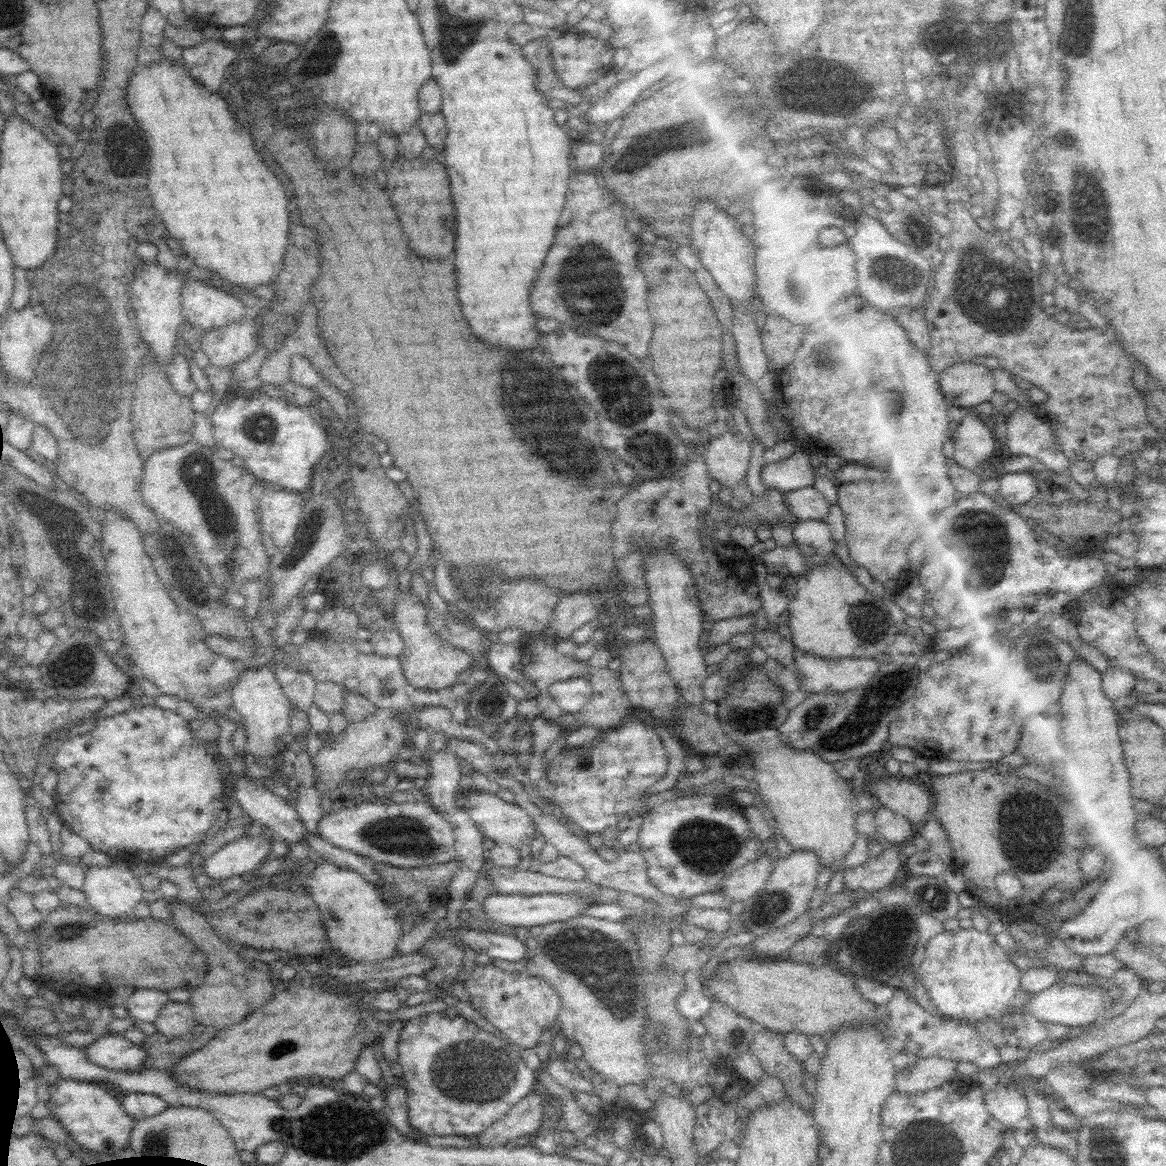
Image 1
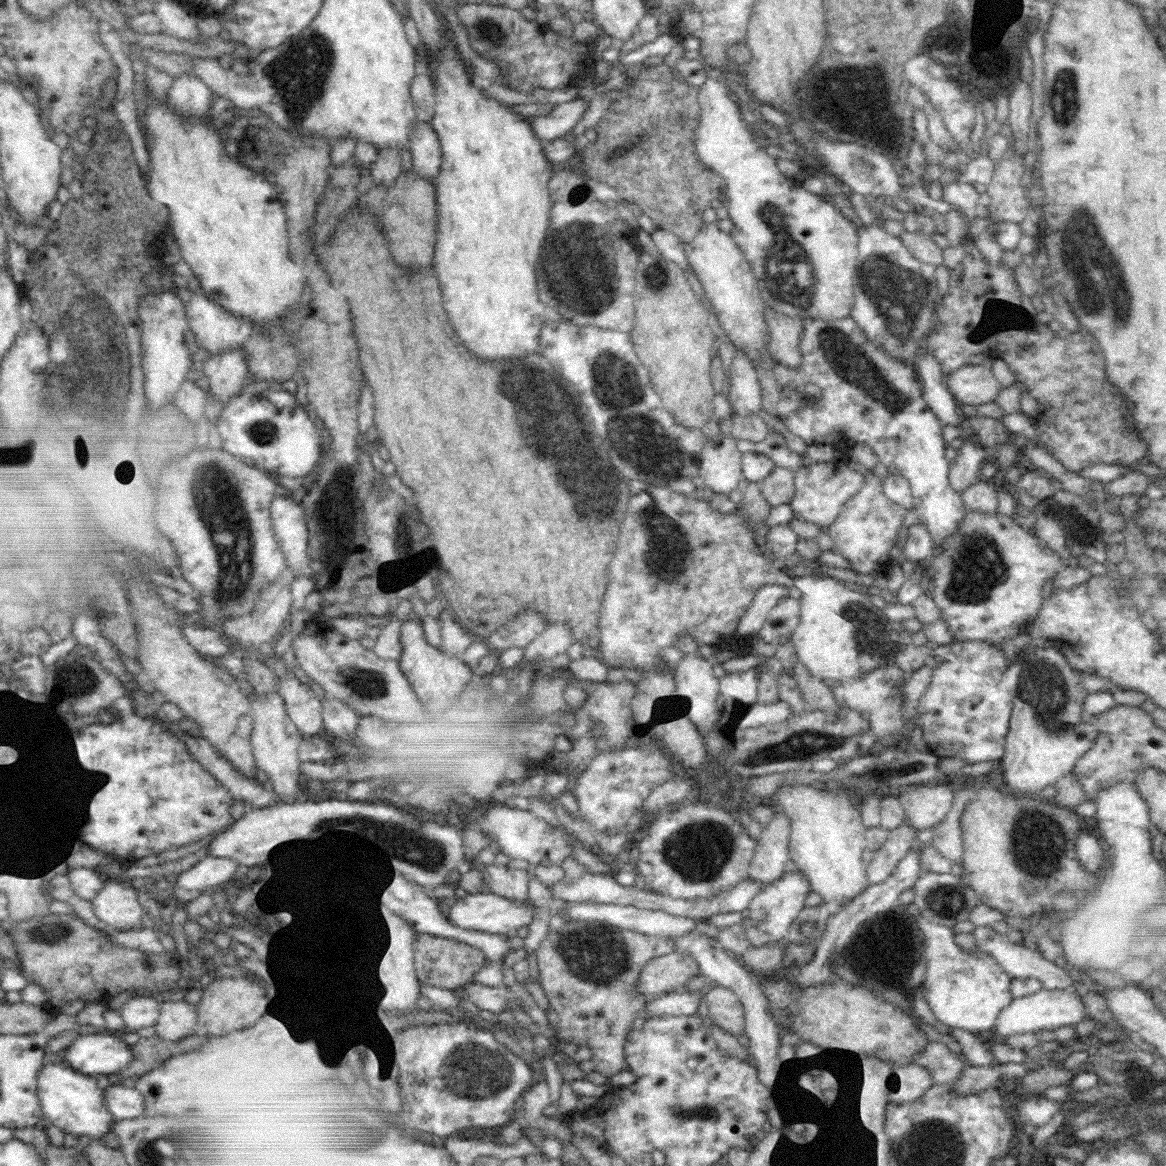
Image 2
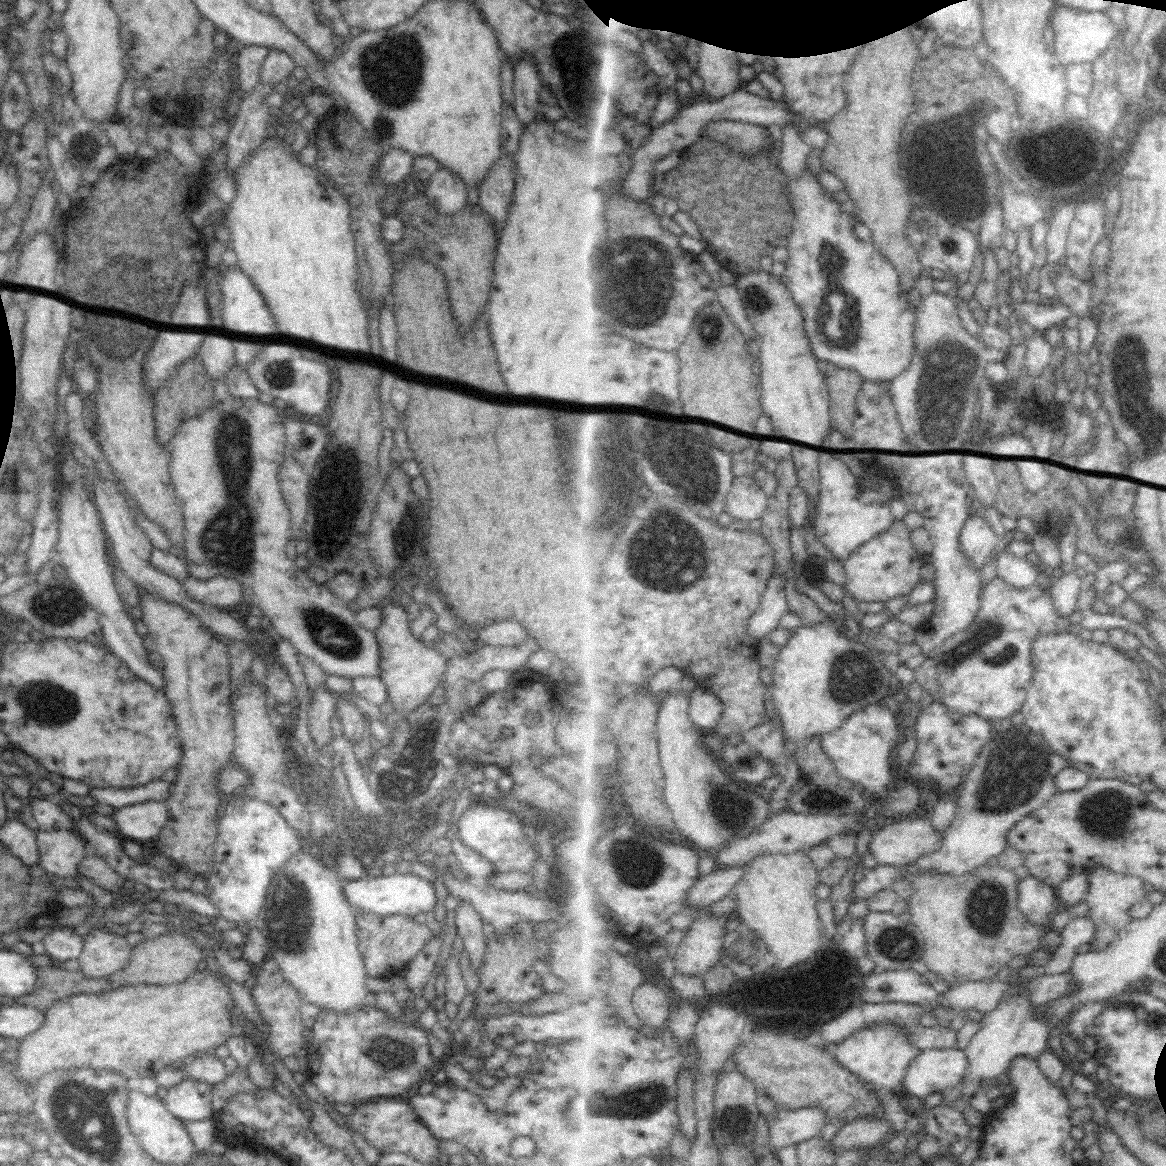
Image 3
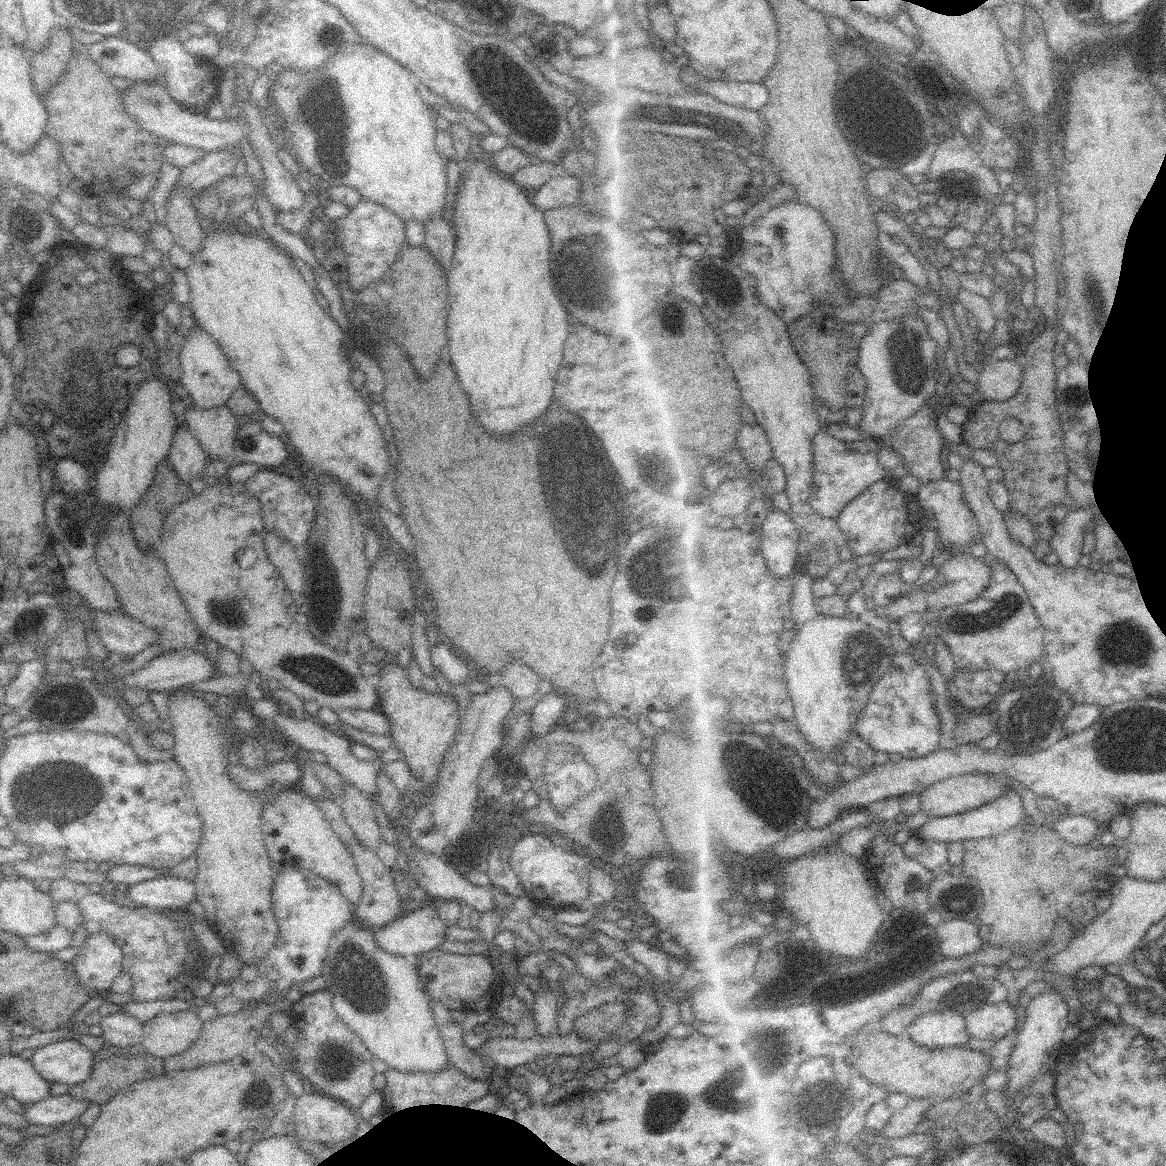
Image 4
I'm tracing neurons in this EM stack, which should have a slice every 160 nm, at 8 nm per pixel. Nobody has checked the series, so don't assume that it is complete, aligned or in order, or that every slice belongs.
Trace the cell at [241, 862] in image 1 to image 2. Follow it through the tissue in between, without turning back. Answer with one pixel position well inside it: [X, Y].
[209, 873]

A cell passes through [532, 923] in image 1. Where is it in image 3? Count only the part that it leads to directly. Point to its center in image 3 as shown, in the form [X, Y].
[408, 895]

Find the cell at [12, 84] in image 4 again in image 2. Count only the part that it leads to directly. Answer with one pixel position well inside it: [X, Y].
[30, 146]

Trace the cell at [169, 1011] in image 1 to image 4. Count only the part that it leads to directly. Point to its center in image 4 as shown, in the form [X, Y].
[167, 1034]

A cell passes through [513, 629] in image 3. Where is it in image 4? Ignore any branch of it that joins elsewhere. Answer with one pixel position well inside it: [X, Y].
[522, 682]

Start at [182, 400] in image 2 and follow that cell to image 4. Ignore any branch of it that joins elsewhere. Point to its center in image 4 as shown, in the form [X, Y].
[187, 457]

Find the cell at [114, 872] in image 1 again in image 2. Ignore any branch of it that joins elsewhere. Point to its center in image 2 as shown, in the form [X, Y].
[117, 905]

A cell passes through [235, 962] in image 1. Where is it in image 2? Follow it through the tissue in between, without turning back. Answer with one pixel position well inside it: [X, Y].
[230, 1005]

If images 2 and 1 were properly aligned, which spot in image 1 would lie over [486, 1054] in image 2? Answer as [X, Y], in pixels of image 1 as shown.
[482, 1057]

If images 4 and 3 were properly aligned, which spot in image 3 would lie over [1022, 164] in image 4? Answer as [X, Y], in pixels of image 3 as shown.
[1081, 244]

